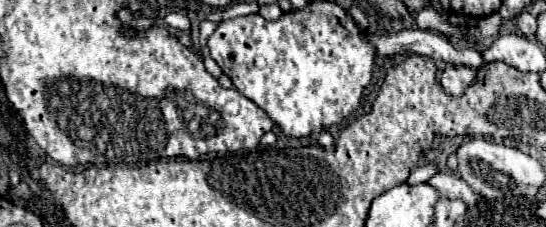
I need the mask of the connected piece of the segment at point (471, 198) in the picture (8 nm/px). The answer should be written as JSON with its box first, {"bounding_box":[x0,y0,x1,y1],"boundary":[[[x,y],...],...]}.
{"bounding_box":[427,172,477,206],"boundary":[[[437,172],[433,178],[427,180],[427,184],[431,184],[443,198],[457,198],[463,200],[467,206],[477,204],[477,194],[469,190],[469,186],[465,186],[465,182],[461,182],[461,178],[453,172]]]}

